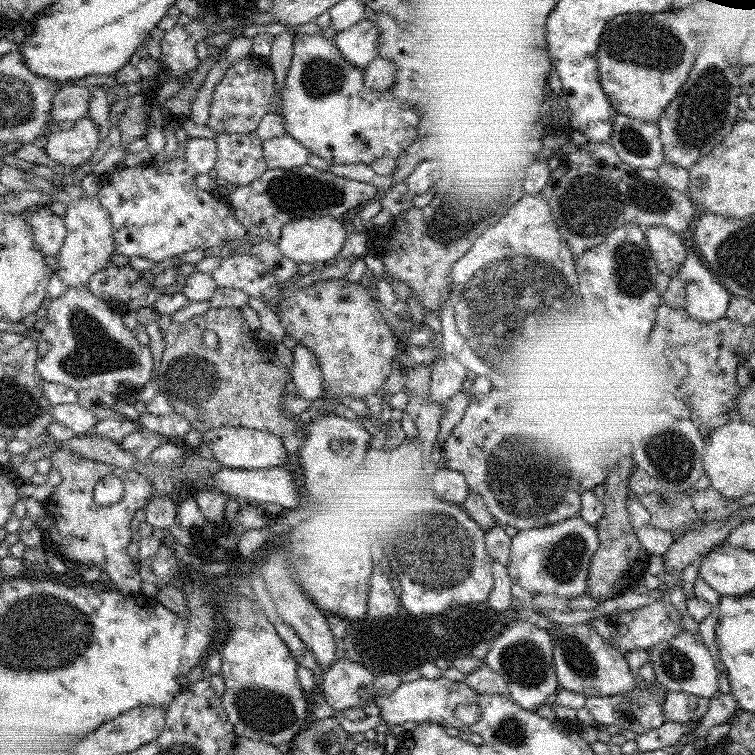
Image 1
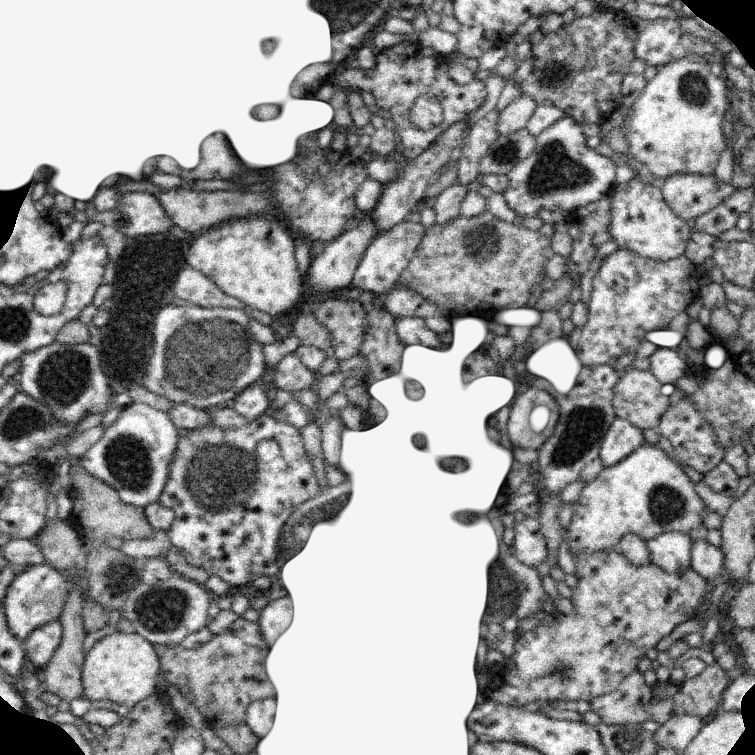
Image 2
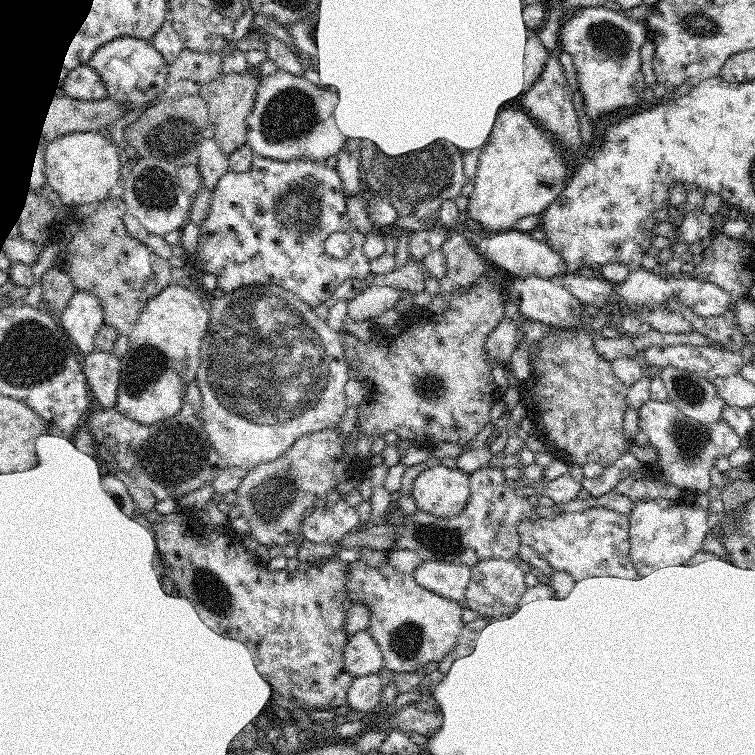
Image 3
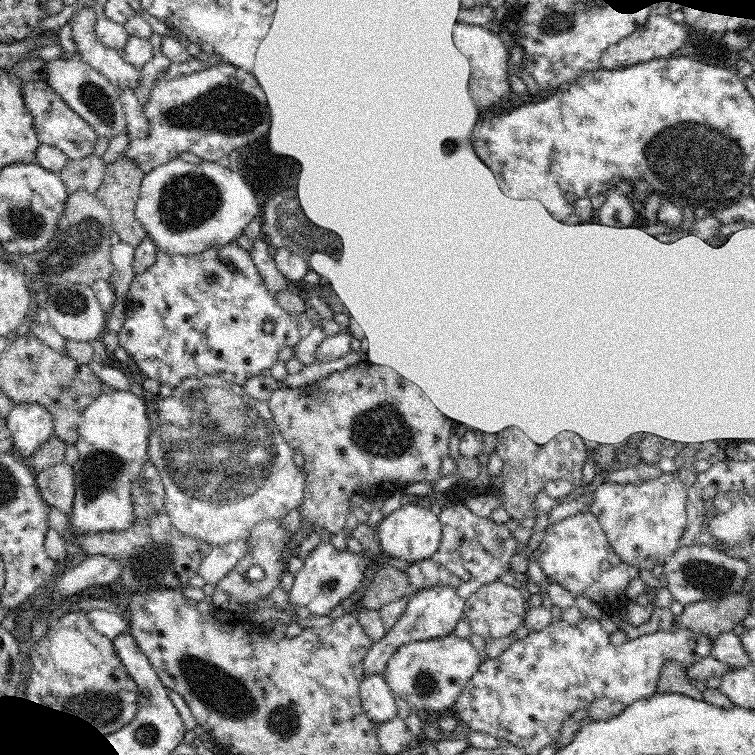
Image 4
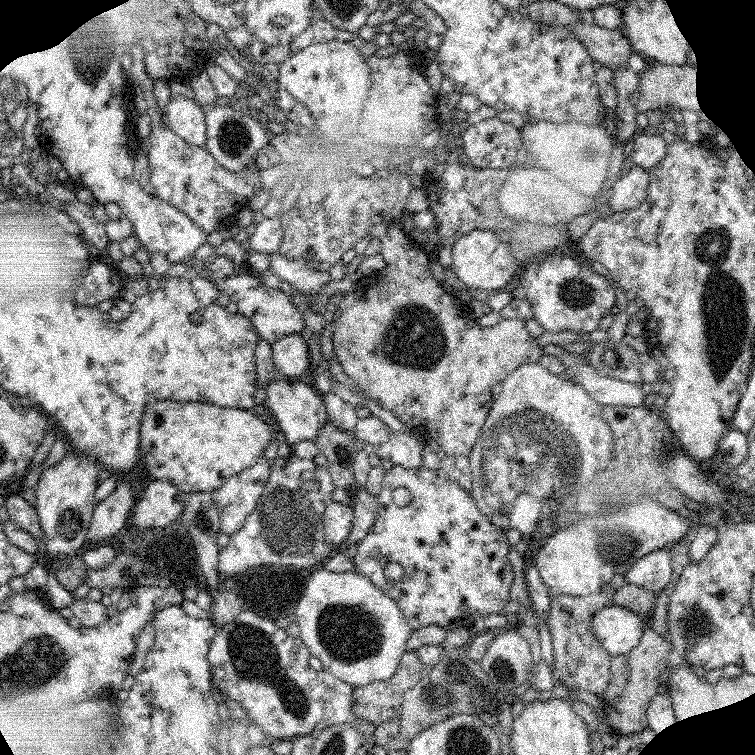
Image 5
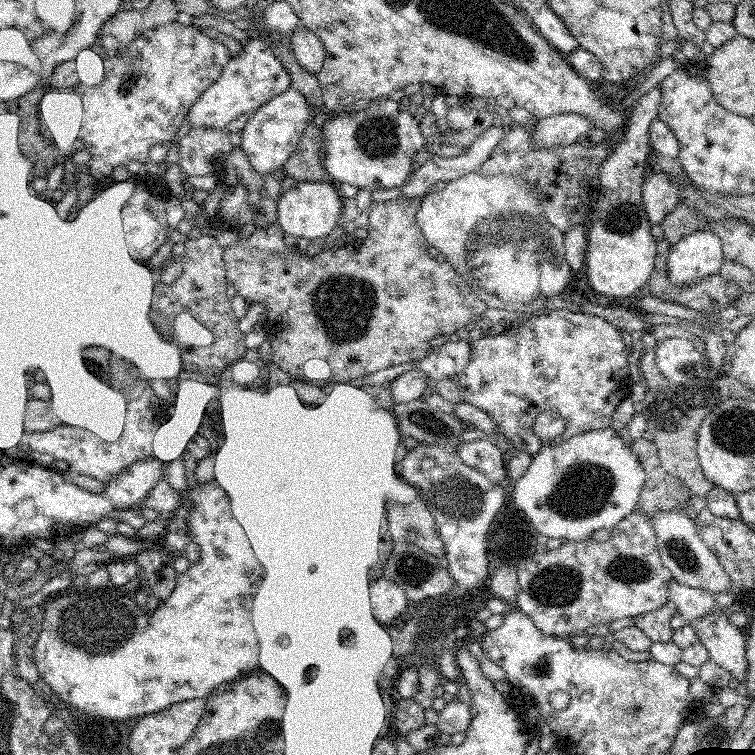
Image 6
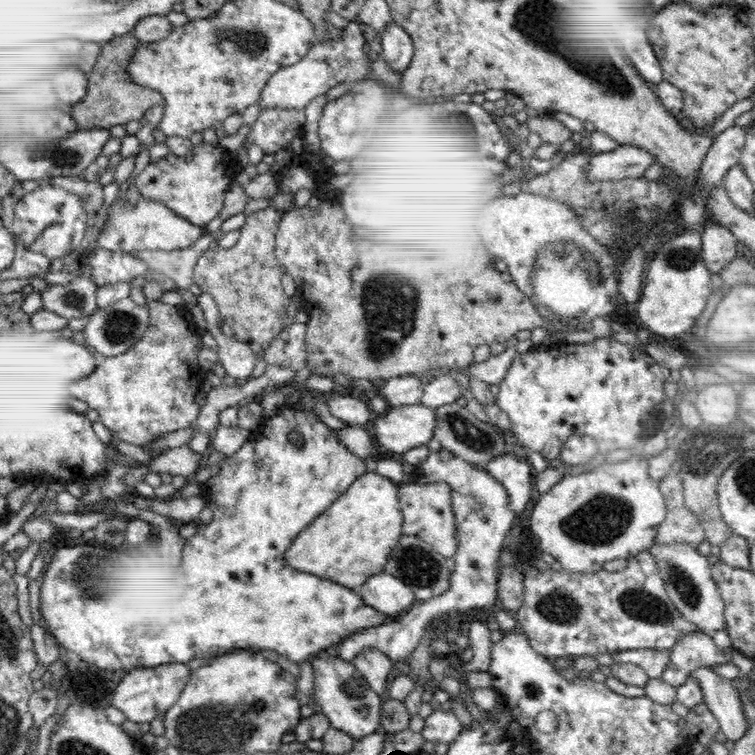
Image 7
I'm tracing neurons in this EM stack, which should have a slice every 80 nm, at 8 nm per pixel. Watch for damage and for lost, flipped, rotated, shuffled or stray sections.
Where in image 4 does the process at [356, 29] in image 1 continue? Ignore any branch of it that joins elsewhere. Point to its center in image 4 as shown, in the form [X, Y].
[375, 696]

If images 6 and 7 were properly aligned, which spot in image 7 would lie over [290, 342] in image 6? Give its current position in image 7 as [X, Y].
[335, 327]

